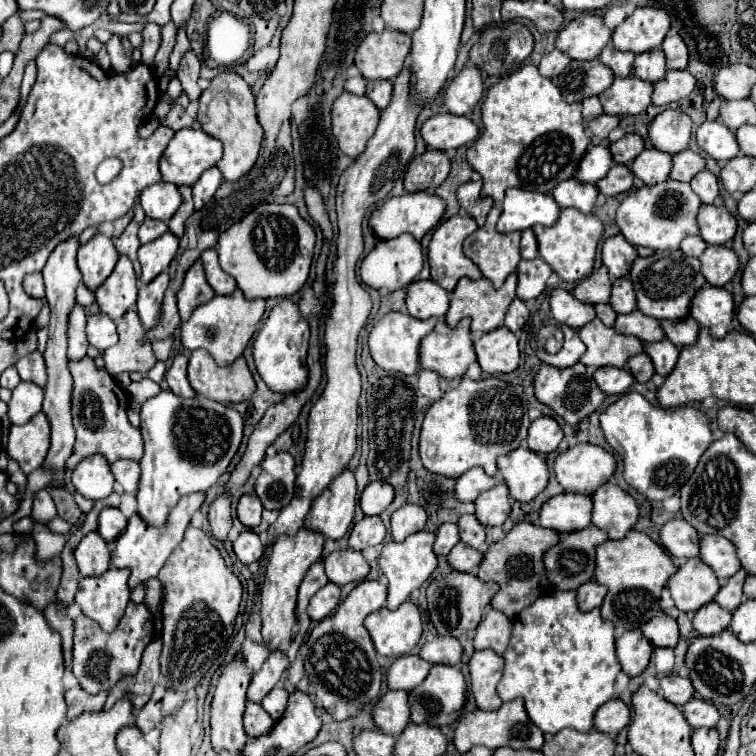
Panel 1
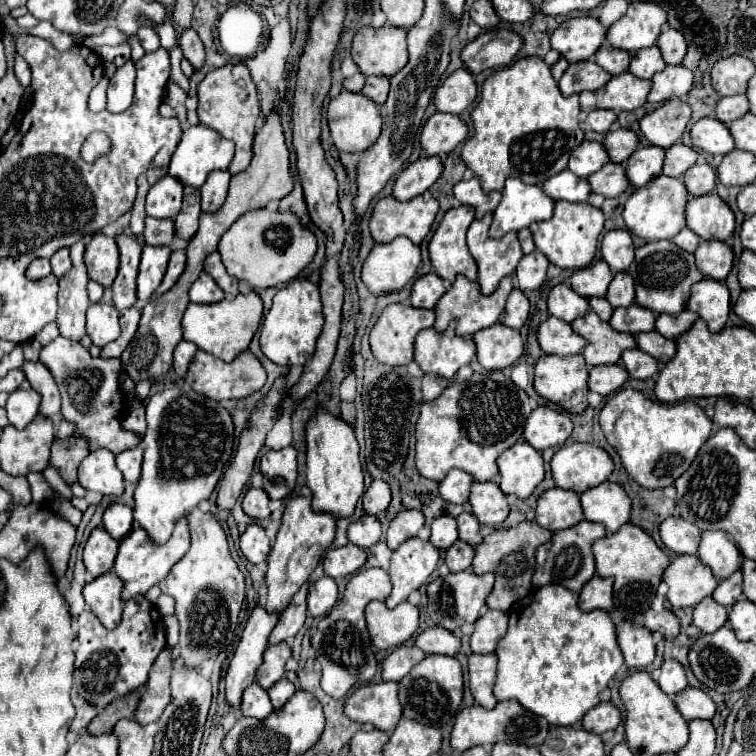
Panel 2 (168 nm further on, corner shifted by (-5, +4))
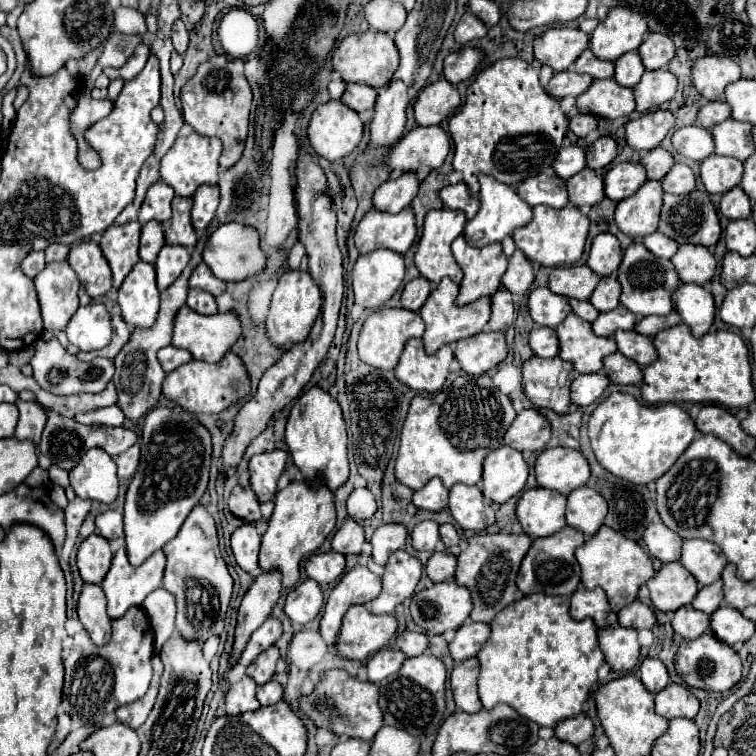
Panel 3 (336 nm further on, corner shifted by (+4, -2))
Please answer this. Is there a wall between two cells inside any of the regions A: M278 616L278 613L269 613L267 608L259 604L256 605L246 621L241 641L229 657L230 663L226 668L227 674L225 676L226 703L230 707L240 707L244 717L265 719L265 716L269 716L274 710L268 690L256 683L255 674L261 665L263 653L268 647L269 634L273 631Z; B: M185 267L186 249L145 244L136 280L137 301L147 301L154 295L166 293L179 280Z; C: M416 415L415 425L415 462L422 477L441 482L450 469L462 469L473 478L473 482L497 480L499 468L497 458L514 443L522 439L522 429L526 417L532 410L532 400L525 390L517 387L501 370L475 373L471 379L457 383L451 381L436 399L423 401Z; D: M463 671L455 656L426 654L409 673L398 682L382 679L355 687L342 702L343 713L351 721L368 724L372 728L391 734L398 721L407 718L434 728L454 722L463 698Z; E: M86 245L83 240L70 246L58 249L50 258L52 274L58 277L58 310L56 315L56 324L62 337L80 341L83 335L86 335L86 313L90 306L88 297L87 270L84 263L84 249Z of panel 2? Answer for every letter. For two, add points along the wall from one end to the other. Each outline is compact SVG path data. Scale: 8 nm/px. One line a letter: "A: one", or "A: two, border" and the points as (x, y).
A: two, border (255, 682), (249, 684), (242, 691), (240, 706)
B: two, border (172, 249), (168, 256), (166, 270), (159, 286), (155, 290), (155, 294)
C: one
D: two, border (398, 682), (397, 697), (401, 705), (402, 717)
E: two, border (69, 247), (71, 266), (58, 277)

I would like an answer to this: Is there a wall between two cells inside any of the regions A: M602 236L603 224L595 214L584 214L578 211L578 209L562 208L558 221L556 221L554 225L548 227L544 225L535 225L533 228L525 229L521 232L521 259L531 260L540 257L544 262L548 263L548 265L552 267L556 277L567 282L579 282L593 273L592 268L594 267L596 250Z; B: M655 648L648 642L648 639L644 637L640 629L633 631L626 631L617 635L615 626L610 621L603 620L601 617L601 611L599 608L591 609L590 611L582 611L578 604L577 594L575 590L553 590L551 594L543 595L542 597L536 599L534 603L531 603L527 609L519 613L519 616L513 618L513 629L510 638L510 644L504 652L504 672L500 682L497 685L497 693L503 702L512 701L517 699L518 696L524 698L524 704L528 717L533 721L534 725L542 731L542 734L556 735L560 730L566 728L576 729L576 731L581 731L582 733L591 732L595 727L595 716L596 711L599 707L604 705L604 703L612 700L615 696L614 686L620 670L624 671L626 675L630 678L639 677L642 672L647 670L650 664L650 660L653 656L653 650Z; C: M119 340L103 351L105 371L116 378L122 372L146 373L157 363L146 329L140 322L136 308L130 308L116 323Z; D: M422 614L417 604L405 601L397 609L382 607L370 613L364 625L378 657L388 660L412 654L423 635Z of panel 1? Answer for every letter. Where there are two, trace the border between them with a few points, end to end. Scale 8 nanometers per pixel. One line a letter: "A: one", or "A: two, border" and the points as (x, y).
A: two, border (533, 228), (537, 242), (539, 256)
B: two, border (617, 635), (614, 647), (621, 669)
C: one
D: one

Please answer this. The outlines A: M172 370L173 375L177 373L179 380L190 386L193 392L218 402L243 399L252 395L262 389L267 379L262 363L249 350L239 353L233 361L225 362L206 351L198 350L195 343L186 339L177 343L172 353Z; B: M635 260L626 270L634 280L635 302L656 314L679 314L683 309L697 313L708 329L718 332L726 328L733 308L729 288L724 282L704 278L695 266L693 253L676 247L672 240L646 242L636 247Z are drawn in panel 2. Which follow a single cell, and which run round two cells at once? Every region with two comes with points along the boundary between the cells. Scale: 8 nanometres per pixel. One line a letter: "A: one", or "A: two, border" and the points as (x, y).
A: two, border (197, 349), (186, 368), (182, 380)
B: two, border (703, 278), (690, 288), (686, 307)

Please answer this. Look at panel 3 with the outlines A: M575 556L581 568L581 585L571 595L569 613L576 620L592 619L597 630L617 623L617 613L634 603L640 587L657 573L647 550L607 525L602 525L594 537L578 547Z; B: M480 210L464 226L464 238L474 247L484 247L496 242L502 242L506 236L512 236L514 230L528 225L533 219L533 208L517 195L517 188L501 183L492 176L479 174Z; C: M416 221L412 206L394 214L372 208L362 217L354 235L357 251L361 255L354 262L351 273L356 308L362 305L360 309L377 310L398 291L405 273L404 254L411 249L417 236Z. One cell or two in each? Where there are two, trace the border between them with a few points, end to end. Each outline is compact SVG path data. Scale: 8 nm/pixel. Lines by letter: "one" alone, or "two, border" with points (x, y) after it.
A: two, border (581, 584), (587, 588), (599, 586), (604, 591), (610, 609), (616, 614)
B: one
C: two, border (361, 254), (376, 249), (391, 249), (403, 254)

